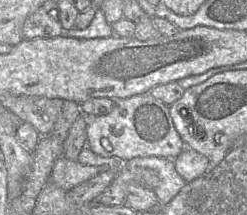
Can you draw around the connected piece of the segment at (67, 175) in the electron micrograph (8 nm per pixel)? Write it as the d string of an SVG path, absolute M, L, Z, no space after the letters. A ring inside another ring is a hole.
M61 156L52 167L50 181L56 186L69 191L78 184L105 170L110 169L81 164L78 161L69 160Z

